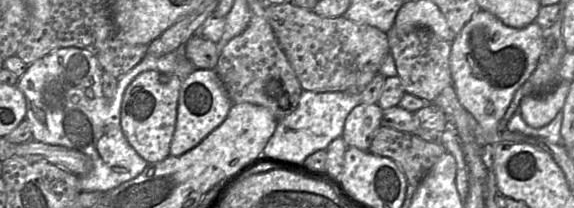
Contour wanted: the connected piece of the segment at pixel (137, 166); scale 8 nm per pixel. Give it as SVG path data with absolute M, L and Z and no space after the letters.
M77 47L59 48L28 65L16 86L23 92L27 103L26 119L32 128L32 139L49 144L77 150L88 156L93 168L89 174L80 178L81 191L107 192L140 175L148 163L138 155L125 138L120 125L121 104L128 85L142 72L155 70L164 75L176 75L181 79L188 76L195 66L178 48L161 57L145 57L124 76L118 79L114 97L107 99L102 91L102 73L98 59L86 49Z

